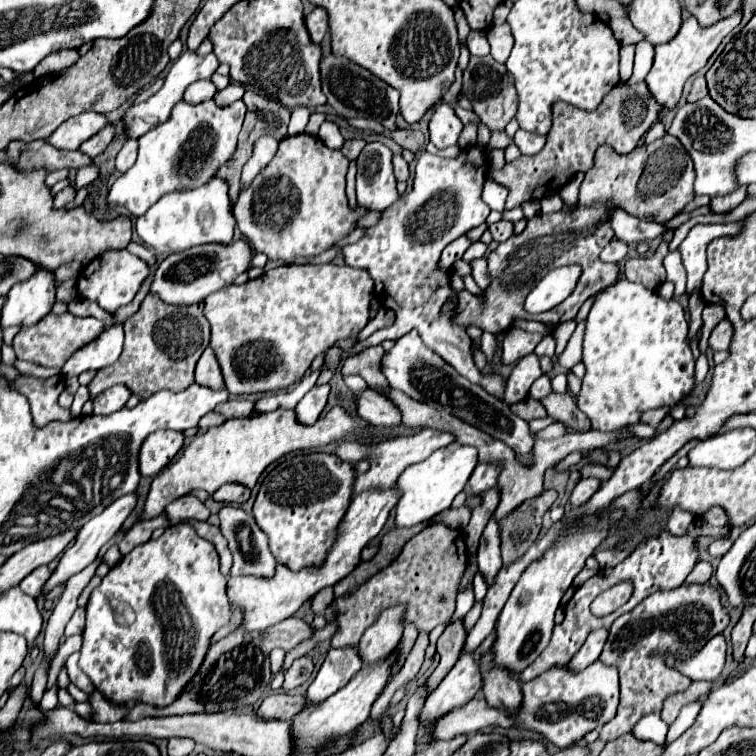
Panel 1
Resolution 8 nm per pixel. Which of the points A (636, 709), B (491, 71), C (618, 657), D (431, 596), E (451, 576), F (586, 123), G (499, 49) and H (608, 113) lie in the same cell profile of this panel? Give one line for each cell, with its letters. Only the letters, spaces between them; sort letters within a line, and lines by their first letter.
A C
B
D E
F H
G

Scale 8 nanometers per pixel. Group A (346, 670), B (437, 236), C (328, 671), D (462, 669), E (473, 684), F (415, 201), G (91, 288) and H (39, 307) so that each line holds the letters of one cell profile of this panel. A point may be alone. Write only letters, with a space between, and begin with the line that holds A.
A C
B F
D E
G
H

